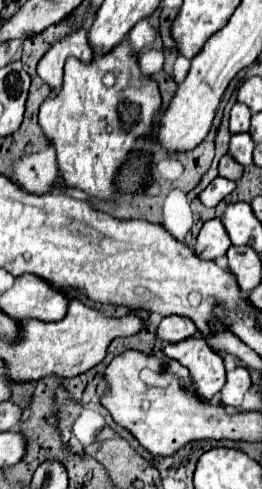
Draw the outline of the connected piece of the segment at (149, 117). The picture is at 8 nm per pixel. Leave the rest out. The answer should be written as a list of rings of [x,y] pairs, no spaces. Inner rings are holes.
[[[122,40],[118,46],[114,46],[108,54],[94,58],[90,64],[80,62],[78,58],[68,58],[66,66],[64,66],[64,84],[60,88],[60,92],[48,100],[44,100],[44,104],[40,106],[40,126],[44,130],[44,134],[52,140],[56,154],[58,154],[58,170],[60,176],[64,178],[66,186],[72,188],[80,188],[90,196],[96,198],[114,198],[116,190],[114,190],[114,178],[116,172],[120,168],[120,164],[124,162],[124,156],[130,154],[130,150],[134,148],[136,140],[140,136],[150,136],[154,130],[154,118],[160,110],[160,92],[158,92],[158,84],[154,78],[144,76],[140,72],[138,66],[138,56],[132,52],[132,46],[128,40]],[[106,72],[112,72],[116,76],[116,84],[112,88],[106,88],[102,84],[102,76]],[[106,126],[112,128],[112,132],[108,134]]]

